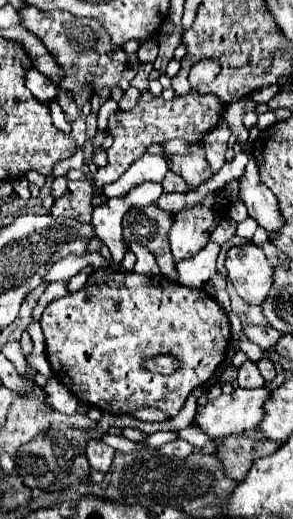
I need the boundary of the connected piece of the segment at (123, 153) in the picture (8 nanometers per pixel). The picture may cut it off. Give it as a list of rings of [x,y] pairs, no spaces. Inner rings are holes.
[[[143,91],[137,105],[131,111],[117,111],[109,117],[109,133],[115,137],[115,143],[107,149],[109,165],[95,173],[95,185],[103,187],[107,183],[117,181],[127,167],[131,167],[139,157],[145,155],[149,145],[165,143],[171,139],[183,141],[201,141],[203,135],[217,125],[225,106],[215,95],[199,95],[189,93],[183,97],[173,97],[165,101],[163,97],[155,97],[149,91]]]

